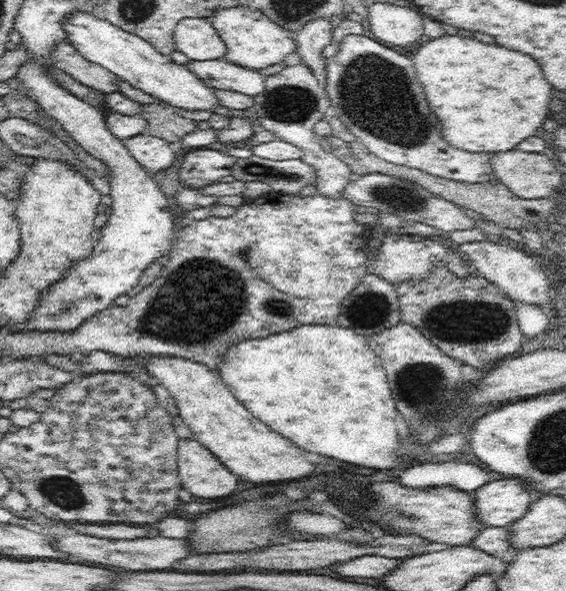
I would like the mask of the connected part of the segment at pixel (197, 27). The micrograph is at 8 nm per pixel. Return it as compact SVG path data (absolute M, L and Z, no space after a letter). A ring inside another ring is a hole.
M210 16L180 20L173 35L176 49L190 60L216 60L226 54L225 42L214 28Z

